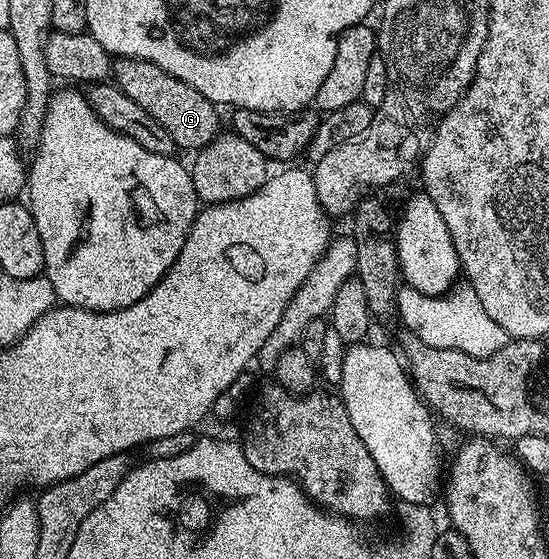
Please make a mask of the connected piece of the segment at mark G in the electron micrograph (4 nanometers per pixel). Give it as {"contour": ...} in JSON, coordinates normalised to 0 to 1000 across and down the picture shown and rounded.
{"contour":[[[220,102],[204,114],[202,134],[208,148],[231,174],[239,174],[250,188],[260,190],[286,222],[304,231],[321,265],[361,270],[401,240],[401,197],[393,186],[370,174],[352,154],[313,138],[279,111]]]}

